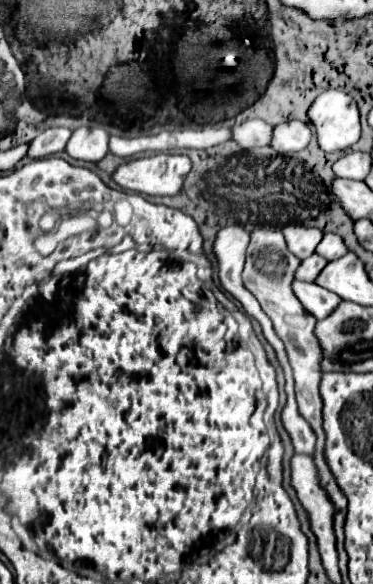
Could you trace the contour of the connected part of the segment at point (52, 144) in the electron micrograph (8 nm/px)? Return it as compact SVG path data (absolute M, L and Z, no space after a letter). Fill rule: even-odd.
M47 128L43 134L39 134L31 144L29 144L29 158L47 158L55 156L65 150L69 138L71 138L69 128Z

